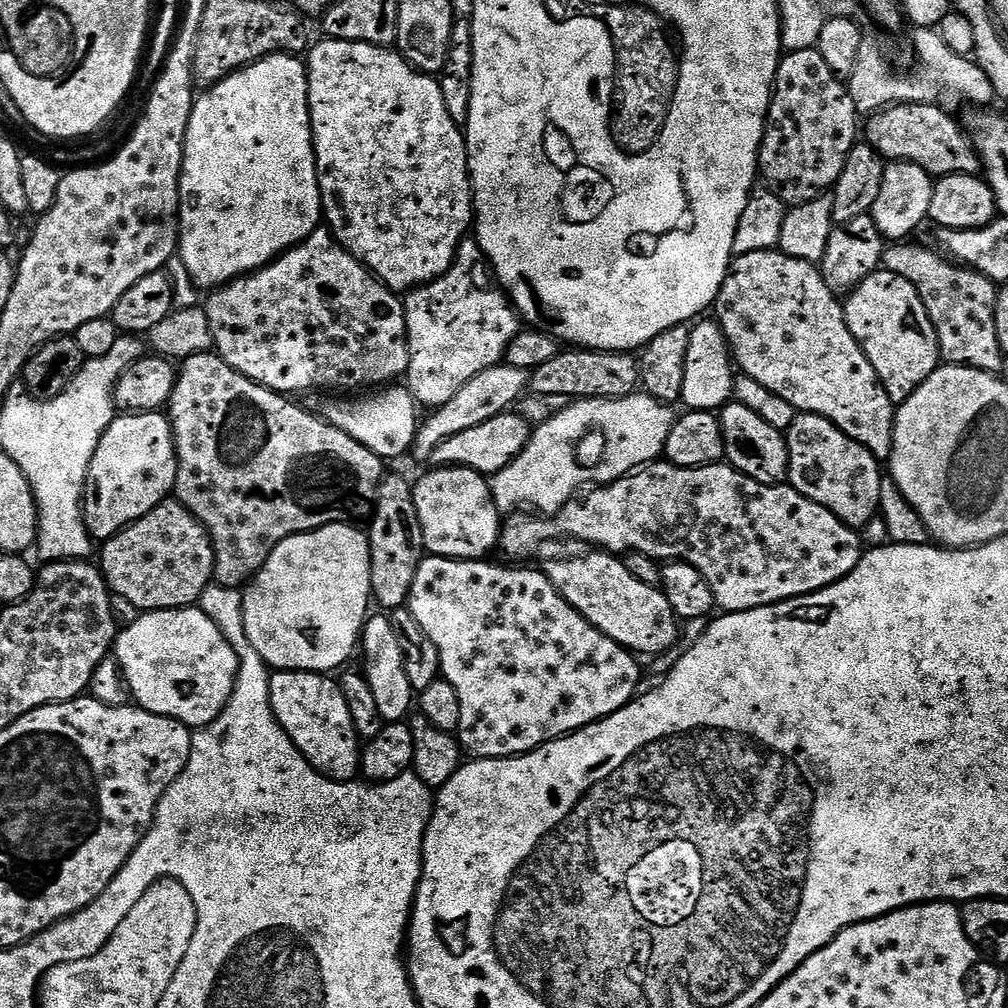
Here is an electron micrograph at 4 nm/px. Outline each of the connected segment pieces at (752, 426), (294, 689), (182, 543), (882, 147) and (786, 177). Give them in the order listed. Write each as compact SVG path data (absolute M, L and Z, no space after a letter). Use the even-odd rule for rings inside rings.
M729 402L719 409L720 429L724 439L724 455L742 474L754 478L754 482L783 485L788 479L790 454L788 453L788 437L785 433L774 430L754 410L735 402Z
M273 671L270 702L276 721L312 768L318 769L329 780L352 782L357 779L362 741L354 730L354 722L350 722L350 709L346 706L346 698L342 698L340 685L331 675Z
M175 498L162 501L150 514L103 541L101 548L98 567L113 597L121 596L141 613L193 607L214 580L212 539L198 518Z
M894 104L867 117L866 142L885 161L905 160L922 166L934 178L950 174L977 175L981 171L980 157L971 139L960 124L939 104Z
M816 47L781 55L776 83L772 86L768 121L764 123L764 137L760 143L758 176L763 187L770 189L786 206L805 204L827 193L838 182L838 174L842 174L850 150L858 143L856 120L858 113L851 87L826 66Z

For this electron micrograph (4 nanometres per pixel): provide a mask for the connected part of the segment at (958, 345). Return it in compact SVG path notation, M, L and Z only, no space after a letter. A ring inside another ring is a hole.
M896 242L885 247L882 264L887 271L906 278L906 282L910 282L910 286L914 286L914 290L918 290L918 294L926 306L926 314L938 334L940 358L944 364L957 364L983 372L999 373L1001 371L999 368L1006 360L1006 353L1000 349L998 326L994 322L997 285L981 272L974 272L970 268L963 267L943 255L933 252L923 252L922 249L915 248L912 242Z

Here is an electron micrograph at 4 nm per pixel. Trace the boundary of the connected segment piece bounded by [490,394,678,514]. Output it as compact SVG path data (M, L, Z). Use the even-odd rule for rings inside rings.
M647 394L623 396L617 400L573 400L562 414L554 414L550 422L535 425L522 454L491 477L492 501L502 514L516 514L521 510L532 514L561 512L566 502L570 502L585 486L609 484L629 472L659 461L664 456L666 438L670 438L670 430L678 419L677 413L672 411L669 405Z

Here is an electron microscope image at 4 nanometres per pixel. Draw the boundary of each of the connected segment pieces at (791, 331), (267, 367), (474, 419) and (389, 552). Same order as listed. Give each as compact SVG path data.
M758 250L754 254L742 254L735 257L732 265L728 267L724 284L720 287L720 292L716 296L715 312L715 323L719 324L720 329L724 331L735 367L743 375L754 378L754 382L762 382L762 386L766 386L766 390L774 390L774 394L779 394L782 398L786 398L786 402L790 402L795 406L797 413L826 418L834 426L838 426L838 430L842 430L847 436L854 438L854 442L858 442L863 448L870 450L870 454L875 460L881 462L891 461L892 439L894 438L894 426L896 425L896 408L893 405L890 394L886 394L886 390L882 386L874 366L870 366L870 358L866 358L862 346L858 346L854 334L850 334L850 330L846 326L843 303L833 294L830 286L826 286L826 282L822 278L817 265L798 258L790 258L786 253L779 250Z
M327 227L317 228L310 238L306 238L284 255L276 257L272 263L259 268L256 272L250 272L246 276L240 276L237 280L231 280L223 284L221 288L211 293L208 304L203 305L206 318L209 319L210 334L213 335L214 351L217 356L222 357L230 367L238 370L246 378L250 378L255 384L261 384L272 392L281 394L293 394L292 392L316 392L319 388L325 388L328 394L348 394L351 388L356 390L376 390L381 386L391 385L393 382L405 375L408 371L410 354L408 353L408 335L406 334L406 318L404 317L403 299L385 284L380 283L375 276L369 272L368 267L356 260L345 248L338 243Z
M501 362L490 366L490 370L482 370L482 374L474 374L450 402L431 411L426 420L419 421L416 437L410 449L410 456L416 460L431 461L434 450L446 442L446 438L454 438L454 434L462 434L462 430L471 430L474 426L482 426L482 422L490 422L490 418L501 416L515 405L529 391L530 374L526 370L518 370L518 366L510 366Z
M385 475L378 490L376 512L373 514L370 527L367 529L369 544L370 582L372 583L371 599L380 603L384 610L402 608L407 605L414 574L424 561L426 549L422 522L418 522L418 510L414 510L413 481L404 476Z

